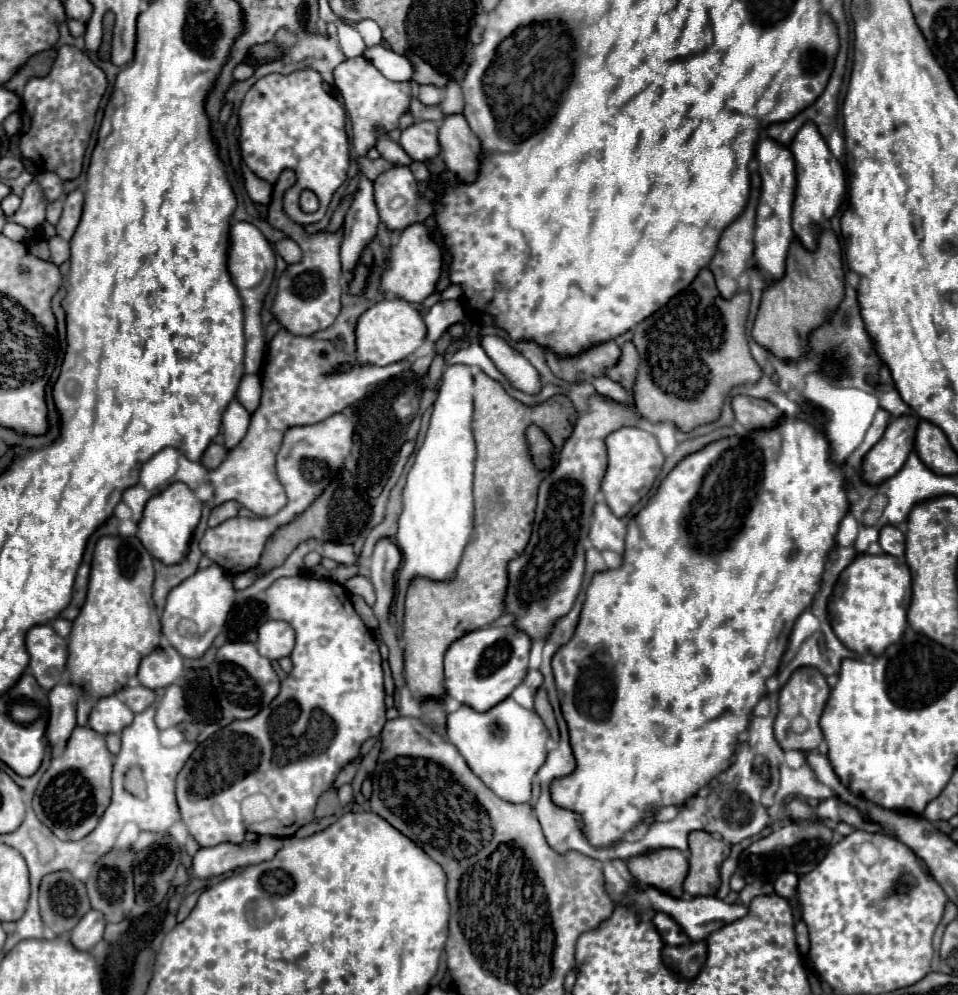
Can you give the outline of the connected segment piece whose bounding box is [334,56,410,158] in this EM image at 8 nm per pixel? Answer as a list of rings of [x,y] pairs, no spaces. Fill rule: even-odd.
[[[364,56],[344,60],[334,70],[334,82],[342,92],[344,106],[352,122],[352,148],[358,158],[364,158],[370,148],[376,146],[376,130],[394,130],[398,128],[398,118],[410,108],[410,84],[392,82],[380,74],[380,70],[368,62]]]

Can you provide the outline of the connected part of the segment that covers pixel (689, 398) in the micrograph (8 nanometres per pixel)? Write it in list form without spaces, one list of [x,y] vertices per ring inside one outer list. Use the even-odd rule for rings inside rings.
[[[704,268],[666,308],[636,326],[632,342],[640,352],[640,370],[634,394],[636,408],[648,422],[672,422],[690,432],[698,424],[714,422],[720,416],[730,388],[756,382],[762,376],[744,332],[748,306],[750,294],[722,298],[714,274]]]

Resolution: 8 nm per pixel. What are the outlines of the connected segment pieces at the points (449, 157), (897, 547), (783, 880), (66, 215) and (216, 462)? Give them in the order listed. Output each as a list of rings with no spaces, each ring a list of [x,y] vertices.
[[[462,114],[444,116],[438,130],[438,142],[446,168],[454,172],[460,180],[474,180],[478,172],[480,144]]]
[[[884,526],[880,530],[880,546],[890,556],[902,556],[904,554],[904,534],[896,526]]]
[[[782,872],[776,882],[774,882],[774,888],[780,896],[788,898],[788,900],[794,900],[794,894],[796,894],[796,882],[798,882],[798,876],[794,872]]]
[[[74,190],[66,196],[64,200],[64,212],[62,212],[62,218],[60,222],[56,224],[56,232],[62,240],[70,242],[70,238],[74,236],[74,230],[80,222],[80,216],[82,216],[82,202],[84,202],[84,196],[80,190]]]
[[[210,444],[210,446],[206,448],[206,452],[204,452],[204,456],[200,458],[200,462],[202,462],[204,468],[214,470],[214,468],[218,468],[218,466],[222,464],[222,460],[226,458],[226,454],[228,454],[228,450],[226,450],[224,446],[220,446],[220,444]]]

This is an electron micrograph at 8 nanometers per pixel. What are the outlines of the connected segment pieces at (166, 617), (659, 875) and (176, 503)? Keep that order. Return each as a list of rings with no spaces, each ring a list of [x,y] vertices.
[[[218,564],[198,570],[168,594],[168,602],[162,612],[162,632],[166,632],[170,644],[178,648],[184,658],[202,658],[224,628],[234,596],[234,576],[226,574]]]
[[[674,848],[650,850],[628,860],[630,874],[646,886],[654,886],[674,898],[684,896],[682,882],[688,874],[688,858]]]
[[[174,482],[166,490],[148,500],[136,536],[142,542],[142,546],[152,554],[152,558],[156,558],[158,562],[166,566],[180,564],[188,556],[188,546],[200,522],[200,512],[202,512],[202,502],[194,496],[194,492],[186,484]]]

